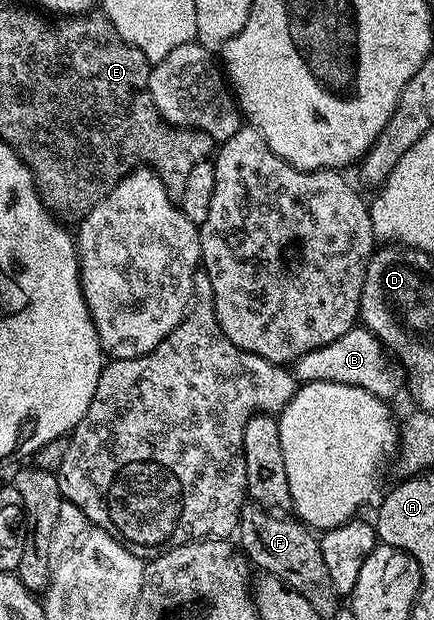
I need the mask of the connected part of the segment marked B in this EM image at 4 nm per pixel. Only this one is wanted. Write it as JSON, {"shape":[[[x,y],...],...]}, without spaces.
{"shape":[[[353,328],[338,336],[338,340],[330,340],[330,344],[298,356],[296,361],[291,363],[290,369],[297,383],[300,384],[305,382],[350,384],[366,388],[366,392],[379,398],[392,400],[400,389],[405,389],[406,374],[399,365],[388,366],[387,360],[389,361],[384,345],[369,330]]]}

